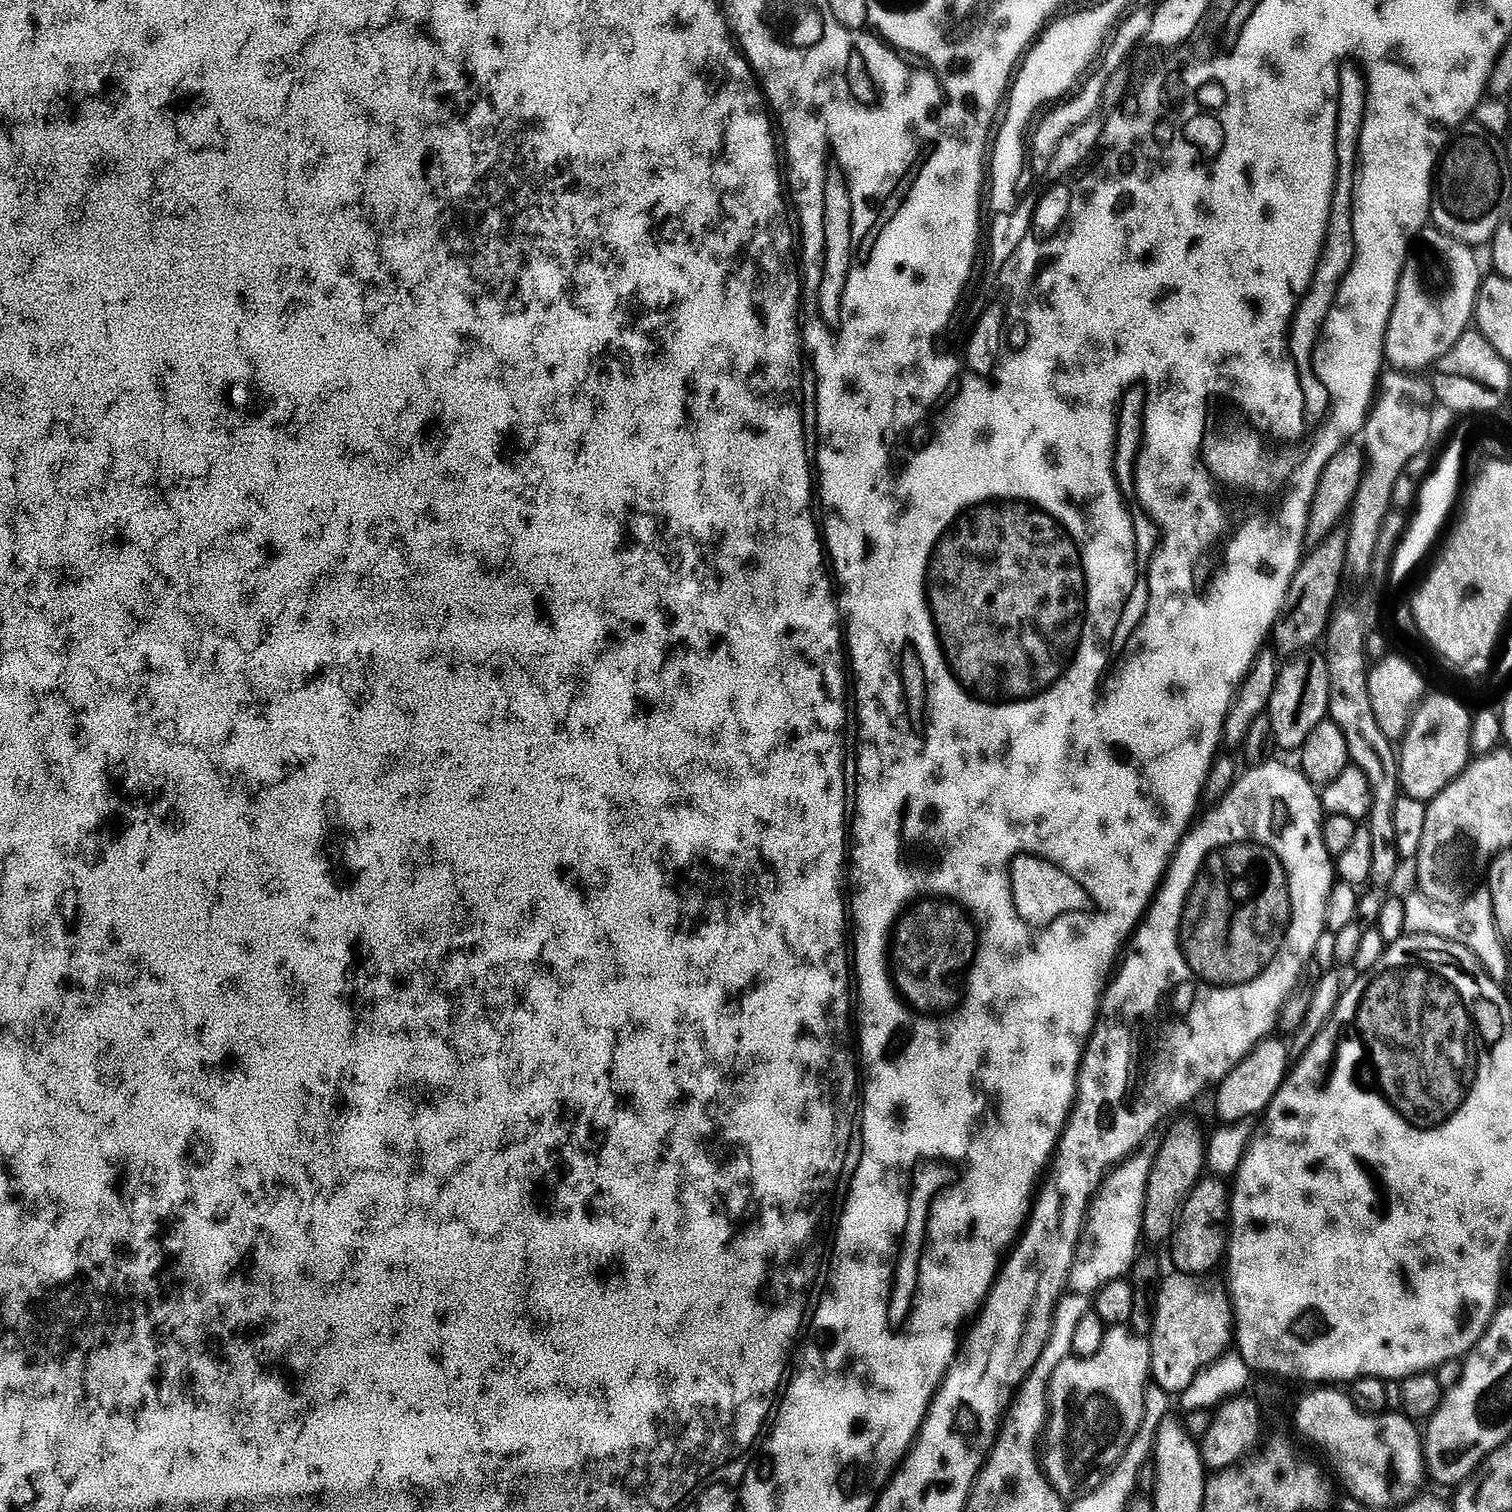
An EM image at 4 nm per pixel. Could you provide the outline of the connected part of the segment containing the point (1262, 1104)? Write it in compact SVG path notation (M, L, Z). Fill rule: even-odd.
M1277 1038L1261 1040L1249 1052L1248 1057L1237 1068L1230 1070L1226 1078L1221 1080L1216 1092L1216 1112L1224 1124L1237 1124L1239 1120L1250 1120L1259 1117L1272 1106L1272 1100L1278 1090L1288 1079L1290 1071L1290 1048Z

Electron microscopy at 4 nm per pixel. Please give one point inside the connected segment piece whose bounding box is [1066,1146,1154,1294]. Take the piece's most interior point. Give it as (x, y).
(1112, 1230)

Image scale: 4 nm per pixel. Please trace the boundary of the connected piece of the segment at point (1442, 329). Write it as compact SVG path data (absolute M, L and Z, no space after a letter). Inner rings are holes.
M1434 226L1425 227L1415 237L1410 248L1410 256L1415 260L1428 260L1425 264L1409 262L1404 265L1404 273L1400 275L1394 310L1390 314L1390 322L1384 339L1384 359L1395 371L1409 374L1420 374L1423 368L1431 369L1446 353L1469 331L1474 320L1476 298L1480 295L1482 275L1480 264L1476 261L1477 253L1468 245L1450 238ZM1436 260L1444 260L1444 269L1439 272L1440 264Z

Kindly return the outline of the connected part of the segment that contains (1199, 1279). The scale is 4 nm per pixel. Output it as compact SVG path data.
M1171 1274L1159 1281L1155 1293L1152 1341L1152 1380L1169 1394L1183 1394L1201 1371L1210 1367L1229 1351L1234 1340L1234 1309L1225 1281L1211 1280L1208 1274Z

